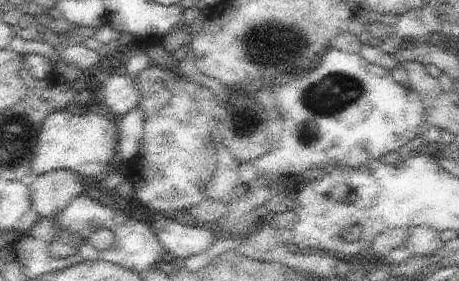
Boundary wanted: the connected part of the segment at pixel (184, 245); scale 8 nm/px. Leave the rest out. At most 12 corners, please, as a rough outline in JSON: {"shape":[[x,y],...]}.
{"shape":[[153,218],[151,232],[171,258],[203,254],[217,242],[211,226]]}

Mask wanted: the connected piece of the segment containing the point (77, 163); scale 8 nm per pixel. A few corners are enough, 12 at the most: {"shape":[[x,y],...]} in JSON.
{"shape":[[51,112],[31,178],[71,170],[87,184],[113,168],[117,130],[95,112]]}

